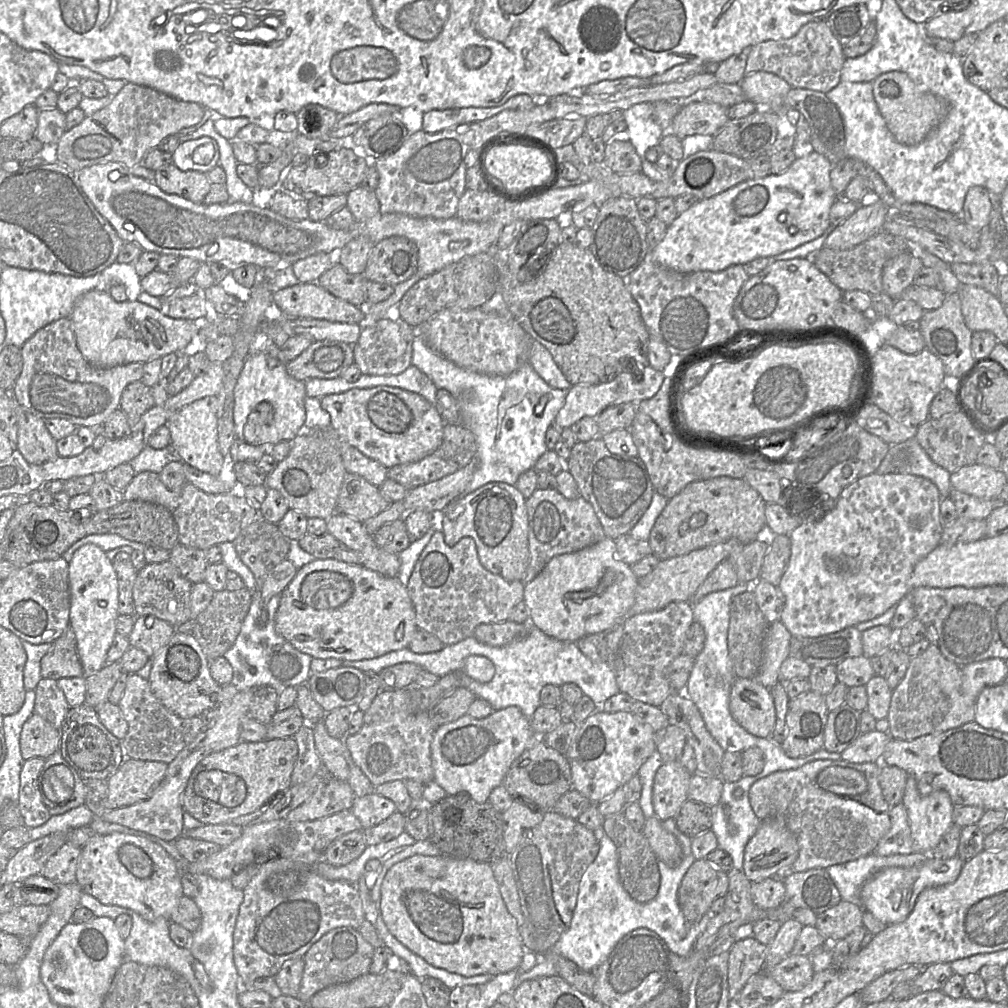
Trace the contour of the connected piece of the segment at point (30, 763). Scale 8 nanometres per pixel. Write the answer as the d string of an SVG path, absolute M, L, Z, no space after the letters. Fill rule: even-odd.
M43 758L27 759L20 773L18 806L29 829L43 825L51 817L39 790L39 774L44 764Z

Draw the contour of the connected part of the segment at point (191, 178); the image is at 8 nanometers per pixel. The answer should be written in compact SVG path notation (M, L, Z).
M173 163L158 168L154 173L154 183L163 192L194 203L202 203L212 187L207 173L182 171Z

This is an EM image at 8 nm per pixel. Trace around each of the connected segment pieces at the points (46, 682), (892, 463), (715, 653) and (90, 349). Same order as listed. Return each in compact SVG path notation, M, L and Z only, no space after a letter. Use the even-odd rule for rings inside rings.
M42 678L34 691L34 714L40 715L55 728L61 729L70 706L57 680Z
M915 438L890 445L888 453L876 472L879 474L911 474L926 478L938 488L941 499L948 498L952 489L950 473L936 465Z
M738 584L733 588L707 594L693 604L694 621L704 628L706 640L697 655L684 694L696 705L712 737L725 752L743 752L754 745L773 743L771 738L757 737L746 731L732 717L729 709L730 691L736 680L734 667L728 652L728 628L732 599L751 589L753 584Z
M98 290L83 294L69 319L81 354L90 365L101 369L180 353L198 333L192 320L171 318L138 301L117 302L108 292Z

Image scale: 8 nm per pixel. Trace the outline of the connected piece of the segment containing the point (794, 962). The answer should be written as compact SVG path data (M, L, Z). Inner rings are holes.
M789 954L768 974L785 992L795 992L805 987L815 972L809 957Z

